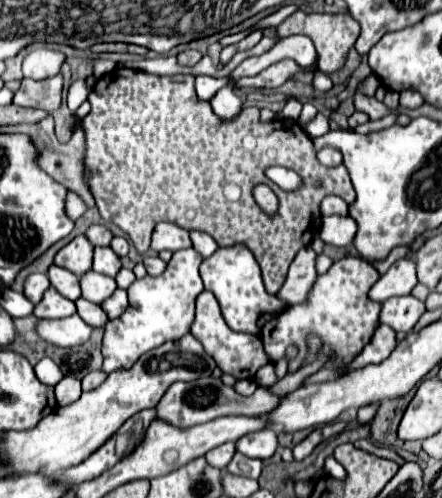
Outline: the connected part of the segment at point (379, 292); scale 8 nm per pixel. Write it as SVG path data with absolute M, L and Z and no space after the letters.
M400 258L380 280L370 288L368 298L374 302L386 302L392 296L406 296L418 284L414 260Z

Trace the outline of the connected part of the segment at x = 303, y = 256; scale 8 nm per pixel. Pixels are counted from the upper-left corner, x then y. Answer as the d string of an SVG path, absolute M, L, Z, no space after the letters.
M311 246L302 248L294 262L290 264L288 280L276 294L282 298L286 304L302 304L308 300L308 294L316 282L316 256L317 254Z

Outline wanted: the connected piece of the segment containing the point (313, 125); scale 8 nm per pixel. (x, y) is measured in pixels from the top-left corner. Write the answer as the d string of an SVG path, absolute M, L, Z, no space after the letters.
M318 114L318 116L306 126L306 132L308 132L310 136L316 136L316 138L320 138L322 134L328 134L328 132L330 132L328 118L326 118L324 114Z

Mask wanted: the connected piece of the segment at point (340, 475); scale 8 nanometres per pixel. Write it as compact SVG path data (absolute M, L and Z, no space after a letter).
M330 456L330 458L326 458L326 464L324 464L324 472L328 474L328 476L332 476L332 478L336 478L336 480L340 480L340 482L344 482L344 478L346 478L346 470L334 460L334 456Z

